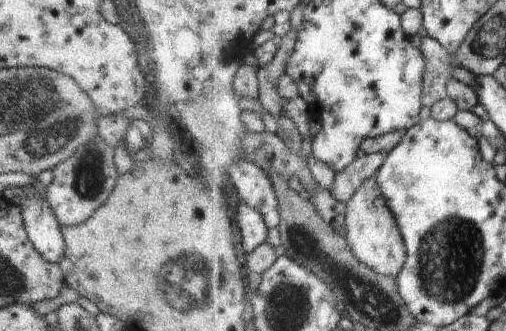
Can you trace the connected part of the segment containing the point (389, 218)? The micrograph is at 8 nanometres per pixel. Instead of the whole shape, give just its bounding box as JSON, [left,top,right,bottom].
[346,175,408,278]

